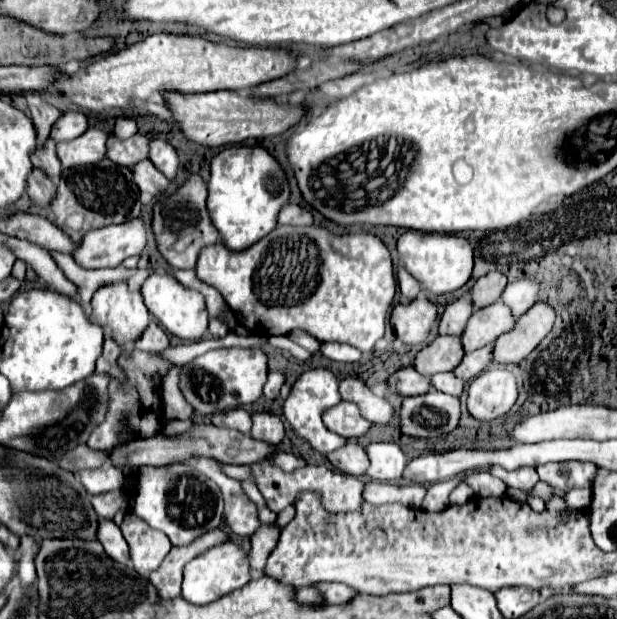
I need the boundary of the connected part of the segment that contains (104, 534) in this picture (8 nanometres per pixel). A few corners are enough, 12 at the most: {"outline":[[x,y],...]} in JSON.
{"outline":[[101,519],[97,539],[111,559],[129,563],[127,541],[113,519]]}

